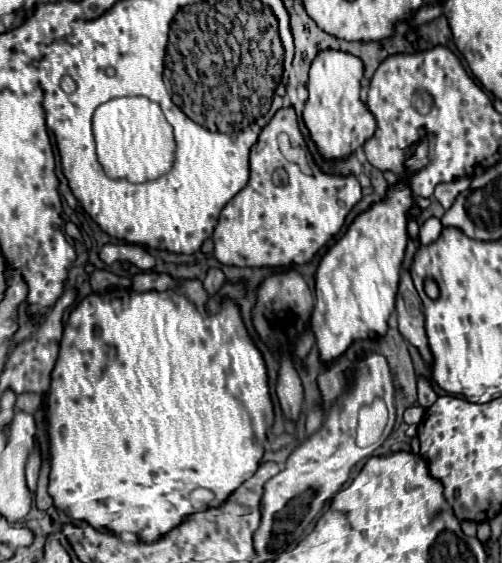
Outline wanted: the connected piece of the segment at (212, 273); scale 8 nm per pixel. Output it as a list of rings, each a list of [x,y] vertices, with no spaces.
[[[211,268],[203,281],[204,288],[209,296],[215,295],[225,281],[224,273],[218,268]]]

